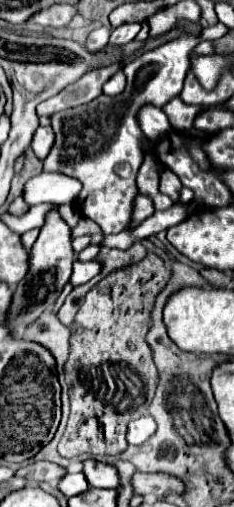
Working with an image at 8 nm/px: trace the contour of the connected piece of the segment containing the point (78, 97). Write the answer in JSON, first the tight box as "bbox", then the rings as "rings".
{"bbox":[38,63,122,117],"rings":[[[122,63],[92,69],[90,73],[80,77],[74,85],[68,85],[68,89],[60,91],[56,97],[50,97],[48,101],[40,103],[38,105],[38,117],[42,117],[42,115],[50,117],[58,111],[78,107],[78,105],[84,105],[84,103],[96,99],[102,93],[102,85],[120,69],[122,69]]]}

